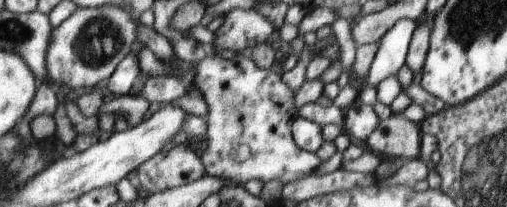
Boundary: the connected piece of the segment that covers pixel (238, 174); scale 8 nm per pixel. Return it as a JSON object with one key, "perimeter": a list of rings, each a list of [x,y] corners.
{"perimeter":[[[131,16],[131,18],[137,23],[136,39],[144,44],[144,47],[150,48],[172,66],[180,65],[184,70],[186,68],[196,69],[194,83],[202,92],[202,97],[209,108],[206,117],[208,131],[200,152],[201,160],[209,176],[224,181],[233,181],[243,186],[250,179],[260,179],[262,182],[278,179],[284,185],[313,174],[313,170],[317,168],[320,161],[316,154],[302,151],[292,140],[291,129],[295,119],[298,118],[295,107],[296,92],[284,82],[280,76],[280,71],[272,72],[272,70],[260,68],[247,53],[231,55],[228,58],[210,53],[210,56],[204,58],[198,65],[190,65],[176,56],[173,44],[170,44],[168,39],[160,35],[154,26],[144,26],[136,16]]]}

